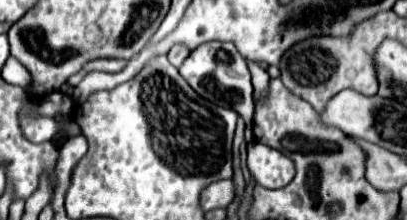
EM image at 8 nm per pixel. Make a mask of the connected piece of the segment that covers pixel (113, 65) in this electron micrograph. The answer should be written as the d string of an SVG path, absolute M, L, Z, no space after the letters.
M95 59L95 61L89 61L89 63L81 69L81 73L77 73L77 83L79 83L89 71L105 69L105 73L117 73L117 71L121 71L125 65L127 65L125 59L99 59L99 61Z

